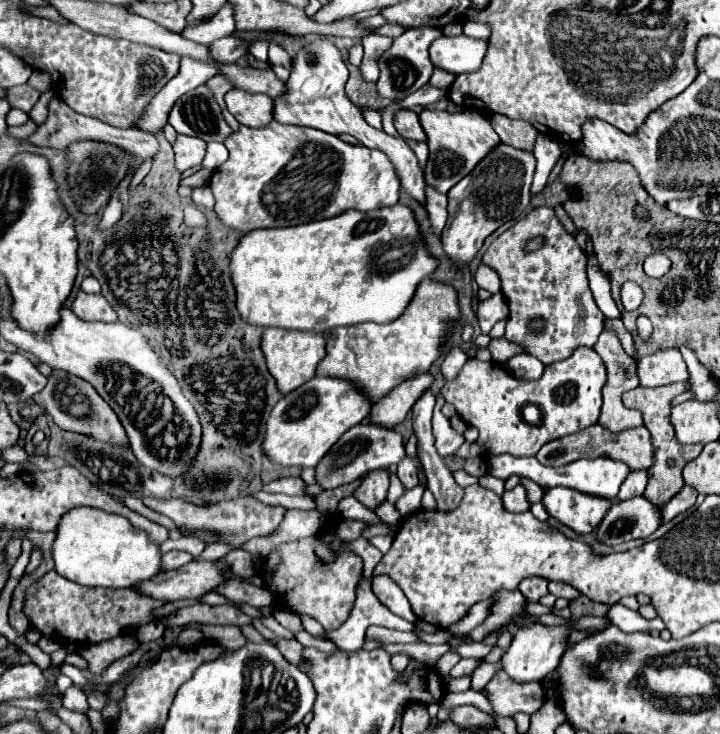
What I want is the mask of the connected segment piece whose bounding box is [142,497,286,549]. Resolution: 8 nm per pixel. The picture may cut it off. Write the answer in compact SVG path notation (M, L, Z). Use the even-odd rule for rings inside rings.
M144 497L142 503L146 507L150 507L152 511L170 517L178 527L184 525L184 527L192 527L192 529L210 529L210 531L218 533L222 537L222 541L234 549L240 549L240 545L252 537L270 535L280 525L280 521L284 519L284 513L286 513L284 507L264 505L264 503L256 501L254 497L222 501L222 503L214 503L210 507L196 507L196 505L180 501L180 499L154 499L154 497Z

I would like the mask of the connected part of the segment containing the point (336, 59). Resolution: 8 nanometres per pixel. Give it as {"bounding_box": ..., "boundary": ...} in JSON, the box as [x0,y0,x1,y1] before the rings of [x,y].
{"bounding_box":[274,39,424,203],"boundary":[[[316,39],[312,43],[304,43],[300,51],[292,57],[292,69],[286,81],[288,95],[274,99],[274,119],[278,123],[312,127],[332,135],[348,133],[348,135],[354,135],[362,145],[384,151],[398,173],[402,189],[414,199],[418,199],[420,203],[424,203],[424,173],[418,167],[418,159],[414,151],[408,147],[408,143],[402,137],[392,137],[382,129],[374,129],[364,121],[364,117],[360,117],[360,109],[352,105],[344,93],[346,79],[348,79],[346,63],[332,41]]]}

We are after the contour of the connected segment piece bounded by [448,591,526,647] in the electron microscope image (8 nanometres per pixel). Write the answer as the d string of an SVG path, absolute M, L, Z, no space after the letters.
M498 591L498 593L494 595L494 599L496 599L496 603L494 603L494 607L492 607L492 615L490 615L480 627L472 629L470 633L452 637L452 639L448 641L450 647L462 645L466 637L470 637L472 641L482 641L488 633L492 633L492 631L496 631L496 629L500 629L500 627L506 627L508 623L512 623L514 617L522 615L522 607L524 607L526 599L524 599L524 595L522 595L520 591Z

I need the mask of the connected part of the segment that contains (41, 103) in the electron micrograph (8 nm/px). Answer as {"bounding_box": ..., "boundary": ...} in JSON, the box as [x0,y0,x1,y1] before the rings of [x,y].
{"bounding_box":[30,91,52,125],"boundary":[[[46,91],[46,93],[42,93],[42,97],[38,99],[38,103],[32,107],[32,111],[30,111],[30,119],[36,123],[36,125],[40,125],[40,123],[44,123],[46,121],[46,117],[48,117],[48,101],[52,99],[52,91]]]}

